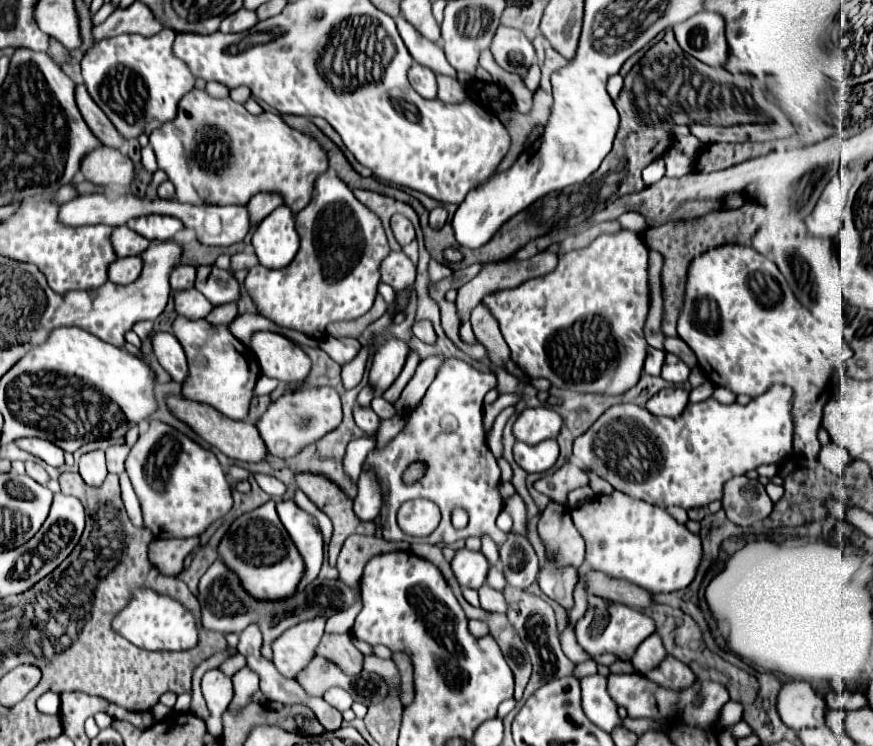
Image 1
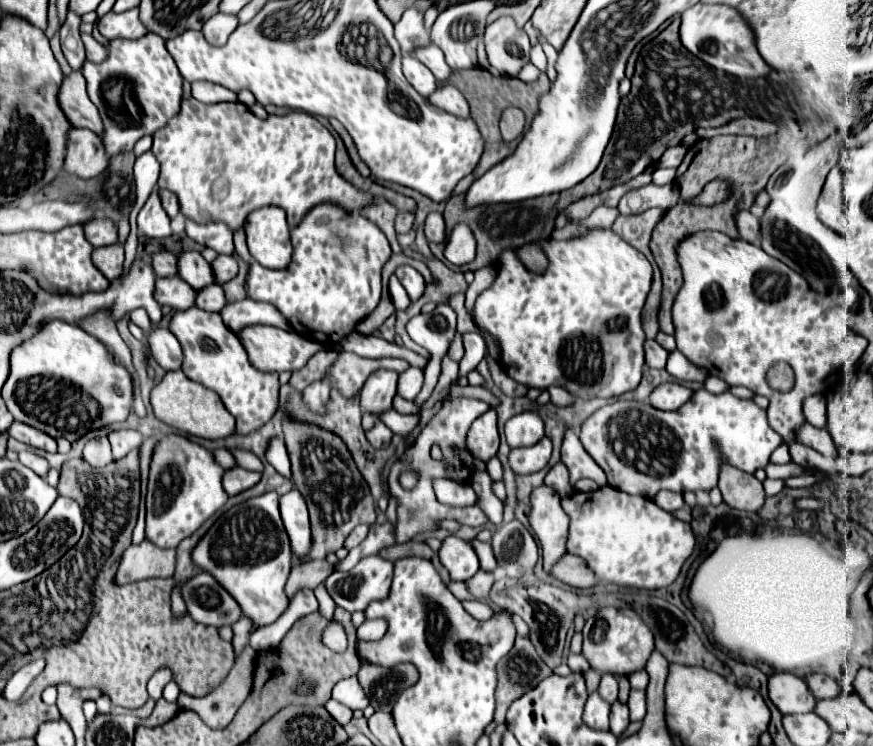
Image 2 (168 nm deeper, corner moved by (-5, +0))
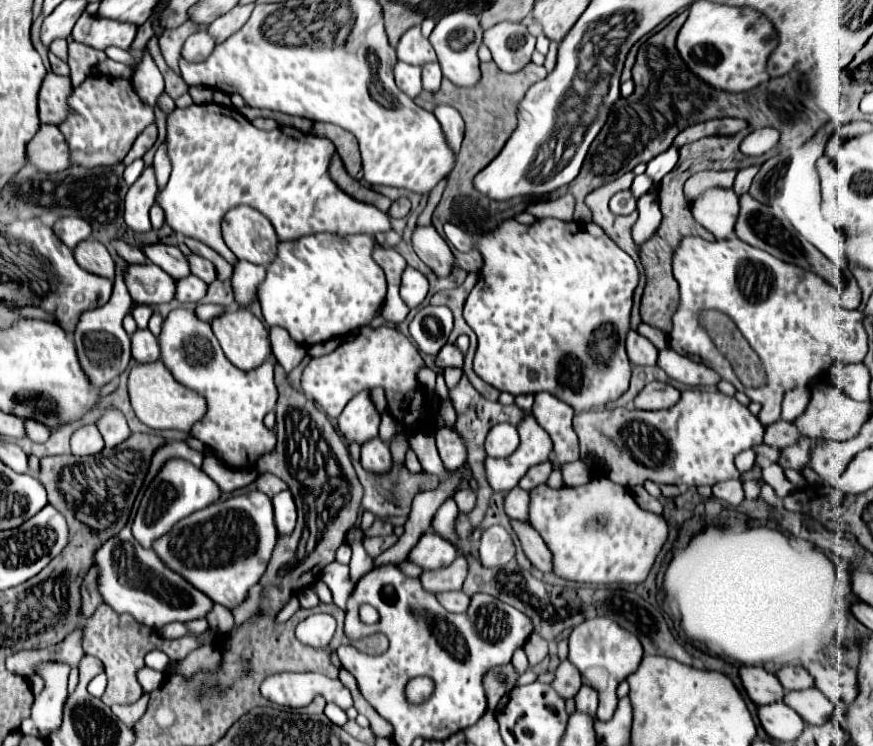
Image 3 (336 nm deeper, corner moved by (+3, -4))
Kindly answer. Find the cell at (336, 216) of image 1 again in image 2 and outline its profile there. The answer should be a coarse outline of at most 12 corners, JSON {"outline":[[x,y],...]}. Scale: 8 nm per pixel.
{"outline":[[334,202],[292,228],[286,270],[246,292],[338,344],[380,300],[392,250]]}

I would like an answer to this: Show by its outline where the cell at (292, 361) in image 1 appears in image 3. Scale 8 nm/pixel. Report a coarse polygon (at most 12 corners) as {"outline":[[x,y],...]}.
{"outline":[[246,308],[210,326],[226,358],[252,370],[272,356],[268,330]]}

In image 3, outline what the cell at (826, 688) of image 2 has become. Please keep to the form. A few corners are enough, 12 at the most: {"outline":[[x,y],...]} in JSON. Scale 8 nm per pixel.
{"outline":[[782,666],[784,690],[804,690],[814,680],[802,666]]}

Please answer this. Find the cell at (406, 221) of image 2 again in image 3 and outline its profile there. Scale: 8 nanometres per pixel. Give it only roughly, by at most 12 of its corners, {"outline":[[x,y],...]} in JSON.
{"outline":[[402,196],[392,202],[390,218],[404,218],[410,210],[410,200]]}

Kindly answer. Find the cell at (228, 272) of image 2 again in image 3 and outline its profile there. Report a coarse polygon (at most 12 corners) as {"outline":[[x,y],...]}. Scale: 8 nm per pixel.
{"outline":[[190,254],[190,270],[206,284],[216,280],[210,260]]}

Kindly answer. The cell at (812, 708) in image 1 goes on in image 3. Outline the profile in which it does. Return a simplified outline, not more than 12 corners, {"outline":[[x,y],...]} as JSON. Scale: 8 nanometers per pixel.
{"outline":[[740,666],[754,704],[782,702],[782,684],[764,668]]}

